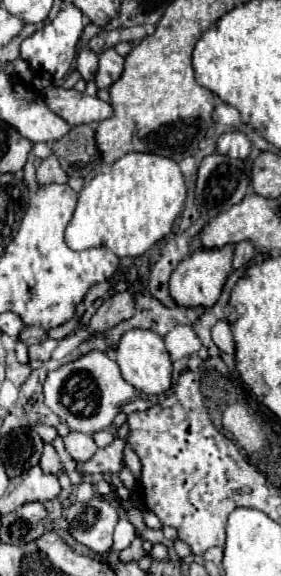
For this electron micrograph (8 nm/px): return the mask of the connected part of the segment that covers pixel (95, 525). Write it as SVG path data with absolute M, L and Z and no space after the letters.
M94 494L86 504L76 502L66 510L70 534L94 552L108 552L112 548L112 534L118 522L118 510L108 500Z

